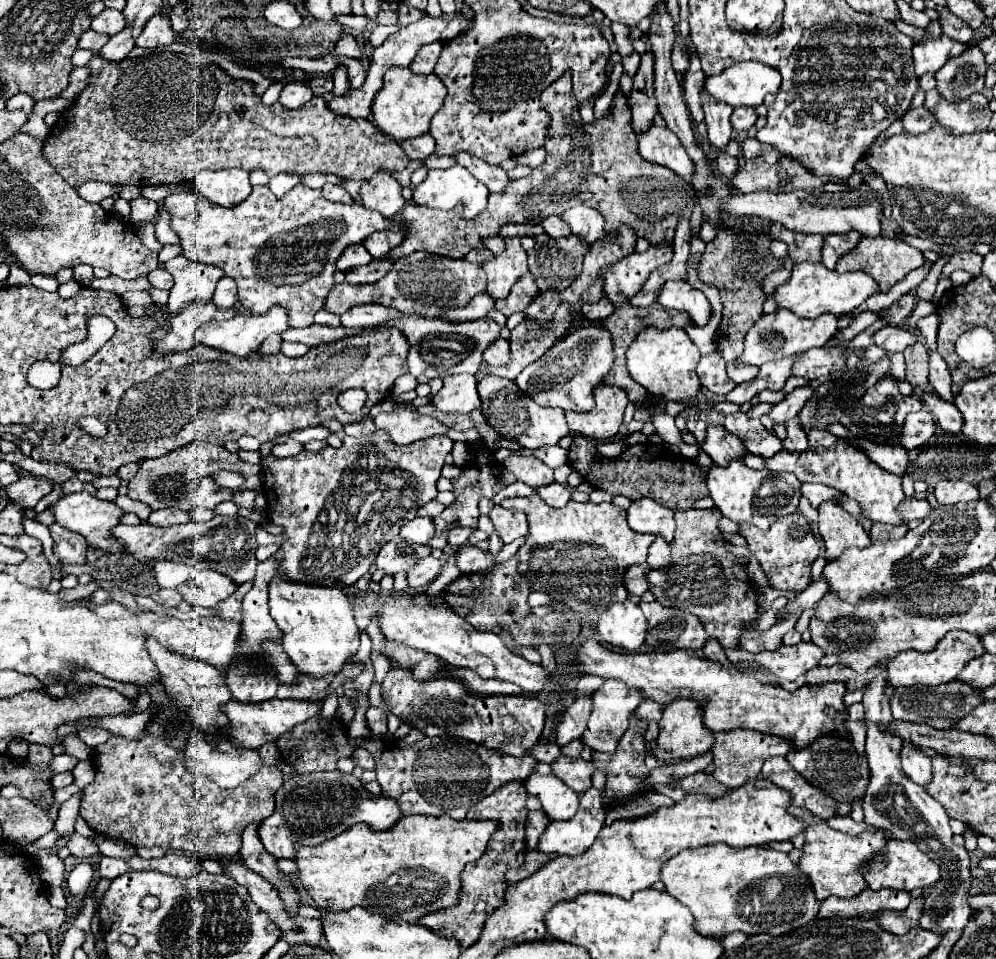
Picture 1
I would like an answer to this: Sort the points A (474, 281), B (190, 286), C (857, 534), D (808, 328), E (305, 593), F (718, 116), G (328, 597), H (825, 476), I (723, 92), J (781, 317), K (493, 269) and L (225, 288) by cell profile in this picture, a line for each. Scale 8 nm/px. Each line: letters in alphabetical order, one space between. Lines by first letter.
A
B
C
D J
E G
F
H
I
K
L

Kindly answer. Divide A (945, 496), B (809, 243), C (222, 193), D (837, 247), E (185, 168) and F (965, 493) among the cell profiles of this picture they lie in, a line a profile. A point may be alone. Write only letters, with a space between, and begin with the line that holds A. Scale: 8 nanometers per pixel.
A F
B
C
D
E

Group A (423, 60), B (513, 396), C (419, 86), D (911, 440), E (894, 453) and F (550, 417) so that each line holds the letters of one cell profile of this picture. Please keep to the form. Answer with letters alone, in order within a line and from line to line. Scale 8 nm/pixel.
A
B F
C
D
E

